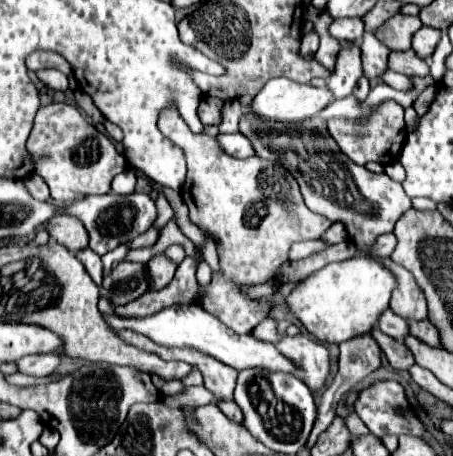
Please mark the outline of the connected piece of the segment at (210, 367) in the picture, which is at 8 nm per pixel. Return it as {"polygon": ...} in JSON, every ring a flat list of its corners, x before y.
{"polygon":[[123,329,117,333,123,341,151,351,155,355,159,355,165,361,185,361,189,365,197,365,197,369,201,371,207,389,217,397,217,399,233,399,233,389,235,389,235,379,237,379,237,371,225,363,219,363,217,359,213,359,211,355,205,355,193,347,163,347,153,343,151,339,145,339,143,335,137,335,131,329]]}

